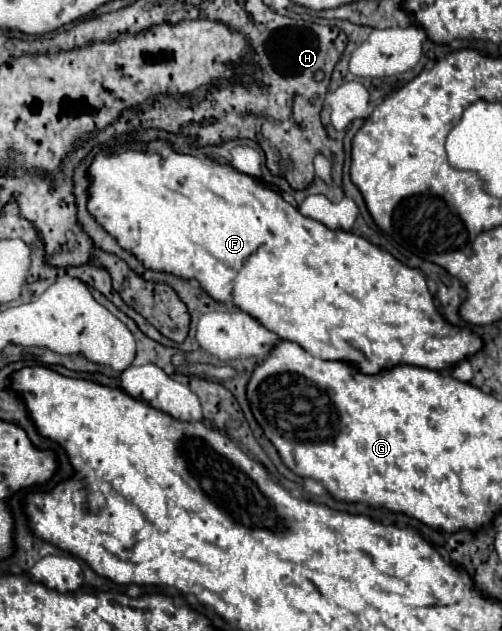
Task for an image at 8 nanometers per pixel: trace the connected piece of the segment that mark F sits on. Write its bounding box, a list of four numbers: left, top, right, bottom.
[87,139,477,375]

